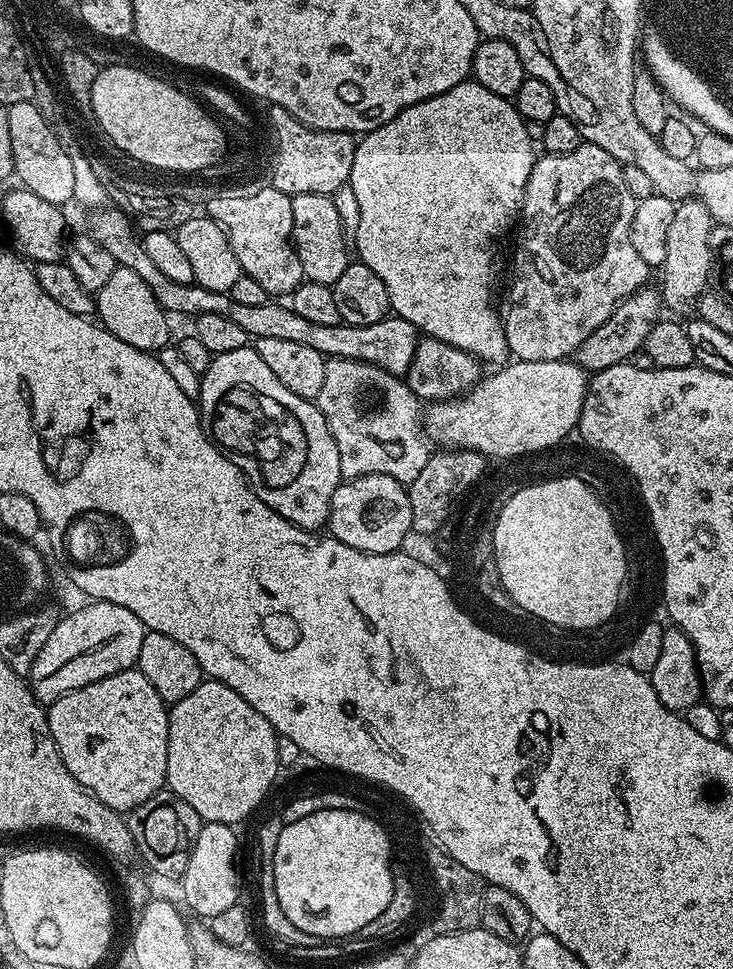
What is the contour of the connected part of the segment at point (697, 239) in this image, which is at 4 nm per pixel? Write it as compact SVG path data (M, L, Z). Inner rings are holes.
M689 198L677 203L666 237L666 262L662 269L662 295L669 309L688 308L691 304L693 307L709 287L714 276L714 244L712 248L708 241L712 228L714 229L712 215L699 200Z

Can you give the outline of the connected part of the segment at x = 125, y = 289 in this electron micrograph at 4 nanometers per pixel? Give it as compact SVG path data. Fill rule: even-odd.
M118 266L94 299L96 316L101 325L127 345L156 354L171 343L169 315L154 298L150 286L134 270Z

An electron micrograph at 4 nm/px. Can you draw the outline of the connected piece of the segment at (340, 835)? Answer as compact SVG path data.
M338 809L318 810L301 818L298 822L290 822L285 824L282 834L278 834L278 846L274 850L274 858L272 859L272 877L274 878L274 890L278 896L278 902L286 918L294 923L299 930L305 931L307 934L319 936L323 940L341 940L344 937L355 937L357 934L363 933L370 926L370 922L374 922L374 918L385 915L386 904L385 898L388 896L388 881L384 879L384 873L381 870L381 862L378 859L378 844L384 837L377 829L377 821L362 820L361 813L340 811Z

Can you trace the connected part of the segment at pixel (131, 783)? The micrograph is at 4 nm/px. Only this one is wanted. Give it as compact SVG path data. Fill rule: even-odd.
M127 668L124 672L110 674L110 678L102 678L98 682L90 682L90 686L82 686L62 698L58 698L54 703L47 705L48 725L50 734L58 746L58 754L62 754L62 762L70 774L87 792L92 792L103 804L110 806L115 812L127 814L132 809L137 808L146 798L150 798L154 793L161 791L166 784L166 754L168 753L168 710L169 705L165 704L163 698L150 686L150 681L146 679L146 674L142 674L136 668Z

